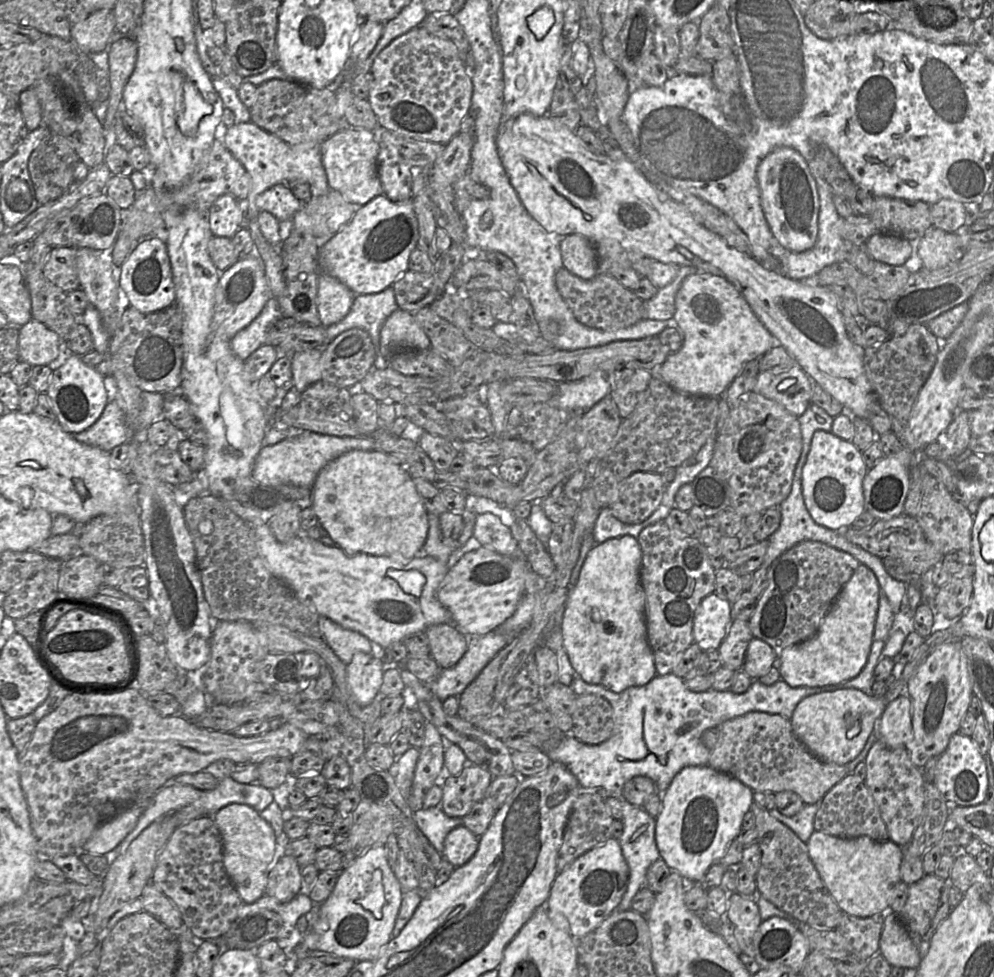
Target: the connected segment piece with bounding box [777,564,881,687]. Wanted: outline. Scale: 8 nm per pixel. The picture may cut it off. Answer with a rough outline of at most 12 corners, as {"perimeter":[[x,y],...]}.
{"perimeter":[[860,564],[817,633],[783,650],[791,687],[850,680],[873,643],[881,589]]}

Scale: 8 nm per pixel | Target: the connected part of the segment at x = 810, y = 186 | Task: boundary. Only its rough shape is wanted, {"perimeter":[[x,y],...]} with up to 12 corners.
{"perimeter":[[776,148],[759,163],[764,217],[778,243],[812,248],[819,196],[807,161]]}

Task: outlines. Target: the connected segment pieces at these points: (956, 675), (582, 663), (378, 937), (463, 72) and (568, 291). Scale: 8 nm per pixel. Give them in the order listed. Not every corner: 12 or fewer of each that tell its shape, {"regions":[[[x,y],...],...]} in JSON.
{"regions":[[[958,642],[936,646],[907,683],[923,768],[959,732],[972,693]],[[595,544],[561,633],[576,675],[615,693],[657,675],[641,547]],[[385,846],[314,905],[315,951],[376,959],[403,891]],[[417,26],[373,61],[379,126],[447,144],[473,84],[452,40]],[[562,267],[555,284],[575,318],[616,330],[644,319],[644,301],[607,273]]]}

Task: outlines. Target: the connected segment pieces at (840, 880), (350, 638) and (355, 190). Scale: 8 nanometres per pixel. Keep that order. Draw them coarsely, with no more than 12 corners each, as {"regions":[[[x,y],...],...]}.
{"regions":[[[815,830],[807,848],[843,913],[889,911],[903,848]],[[320,616],[323,639],[346,665],[357,652],[377,653],[366,636]],[[346,126],[320,151],[330,190],[356,207],[383,194],[375,132]]]}

